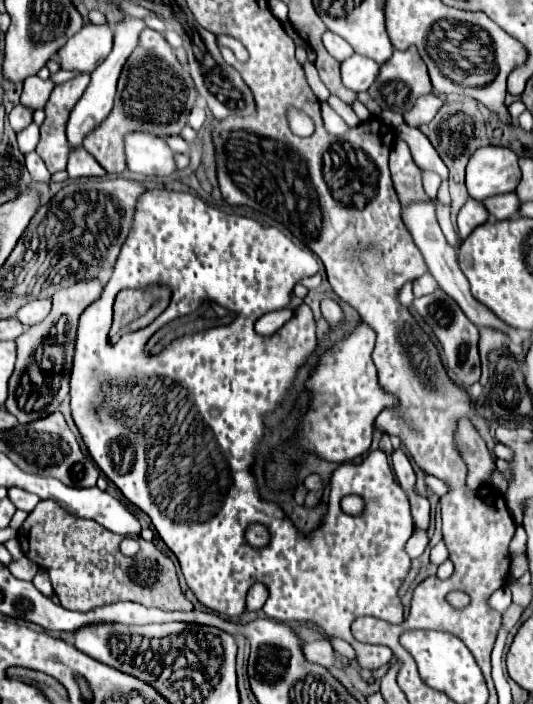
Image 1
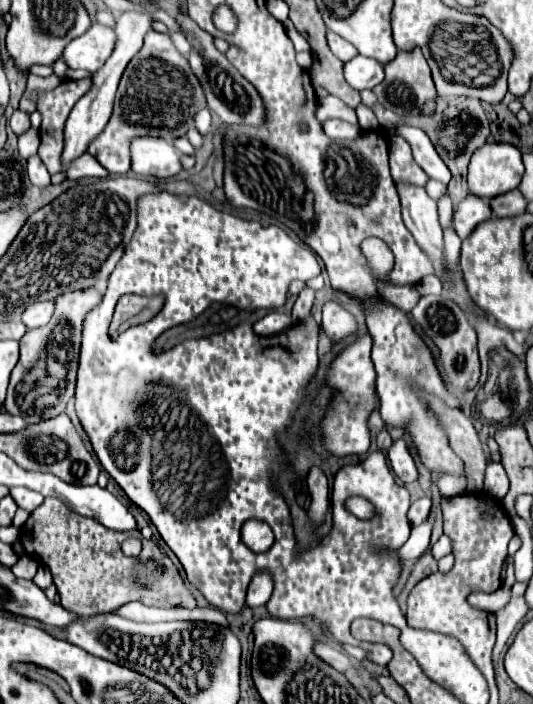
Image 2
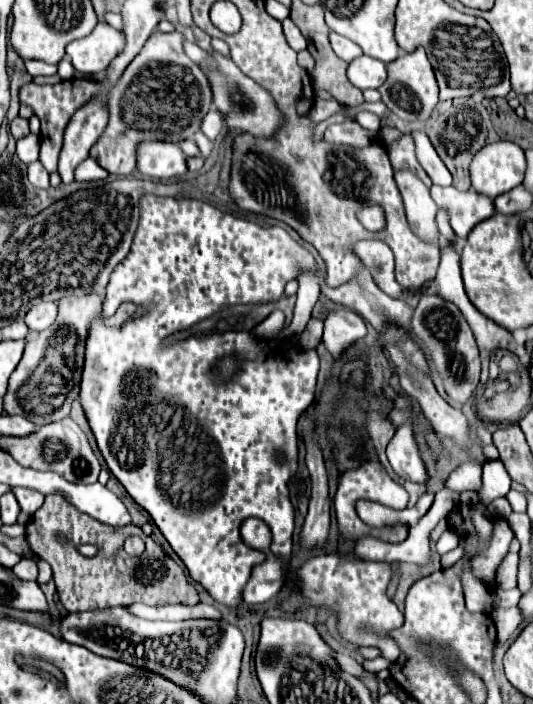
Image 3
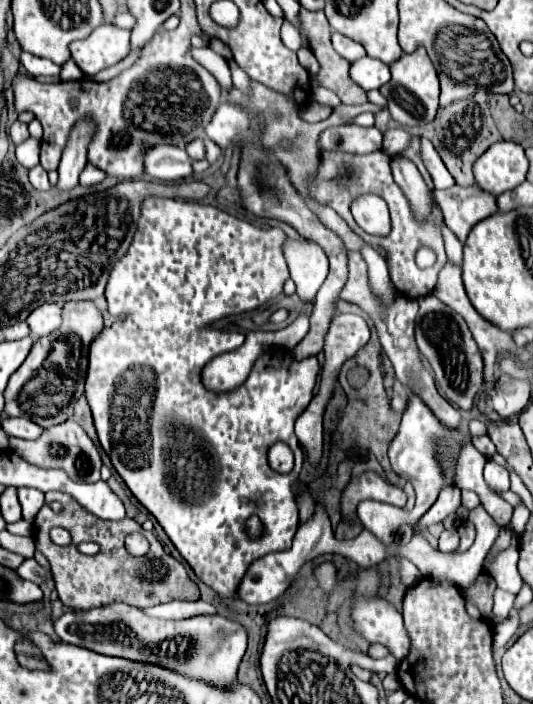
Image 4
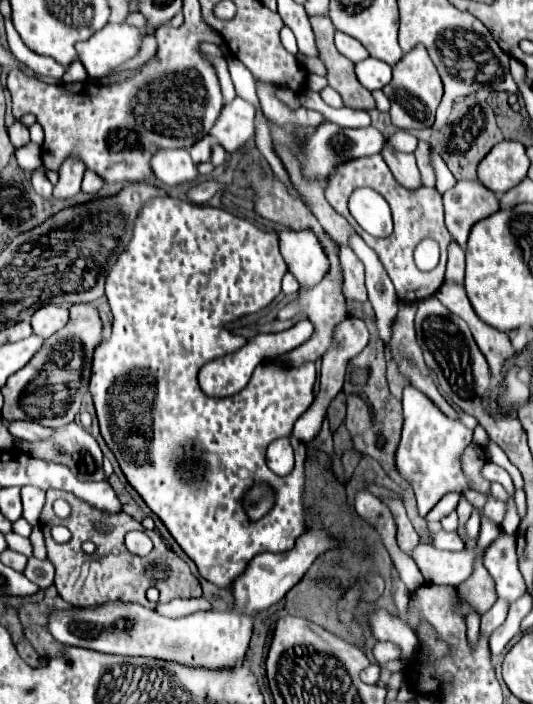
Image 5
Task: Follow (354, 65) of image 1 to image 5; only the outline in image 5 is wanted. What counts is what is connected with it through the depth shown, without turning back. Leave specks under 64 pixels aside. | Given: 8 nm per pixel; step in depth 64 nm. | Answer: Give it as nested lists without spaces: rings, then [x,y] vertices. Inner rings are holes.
[[[366,58],[354,66],[358,82],[366,90],[378,90],[384,88],[392,80],[392,68],[386,62],[380,62],[376,58]]]

